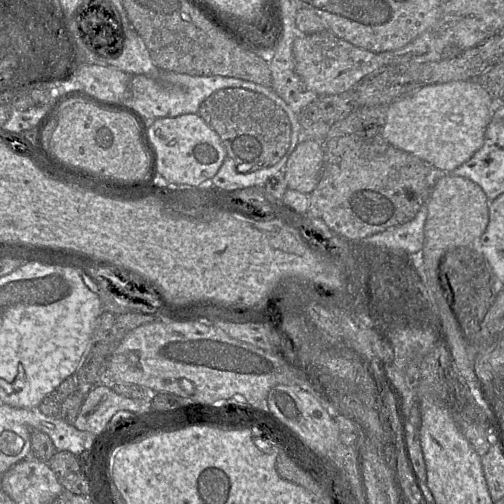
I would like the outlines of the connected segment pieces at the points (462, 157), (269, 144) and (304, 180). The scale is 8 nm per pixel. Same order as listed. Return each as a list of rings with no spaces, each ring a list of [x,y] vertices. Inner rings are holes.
[[[475,80],[427,85],[388,105],[382,136],[395,148],[452,172],[482,147],[496,103]]]
[[[224,88],[210,95],[200,106],[198,114],[220,137],[227,156],[232,158],[240,173],[261,170],[276,164],[287,152],[290,146],[291,130],[285,117],[285,127],[277,116],[277,107],[257,93],[244,88]]]
[[[302,139],[284,168],[287,188],[309,195],[320,180],[323,165],[322,142],[316,139]]]

